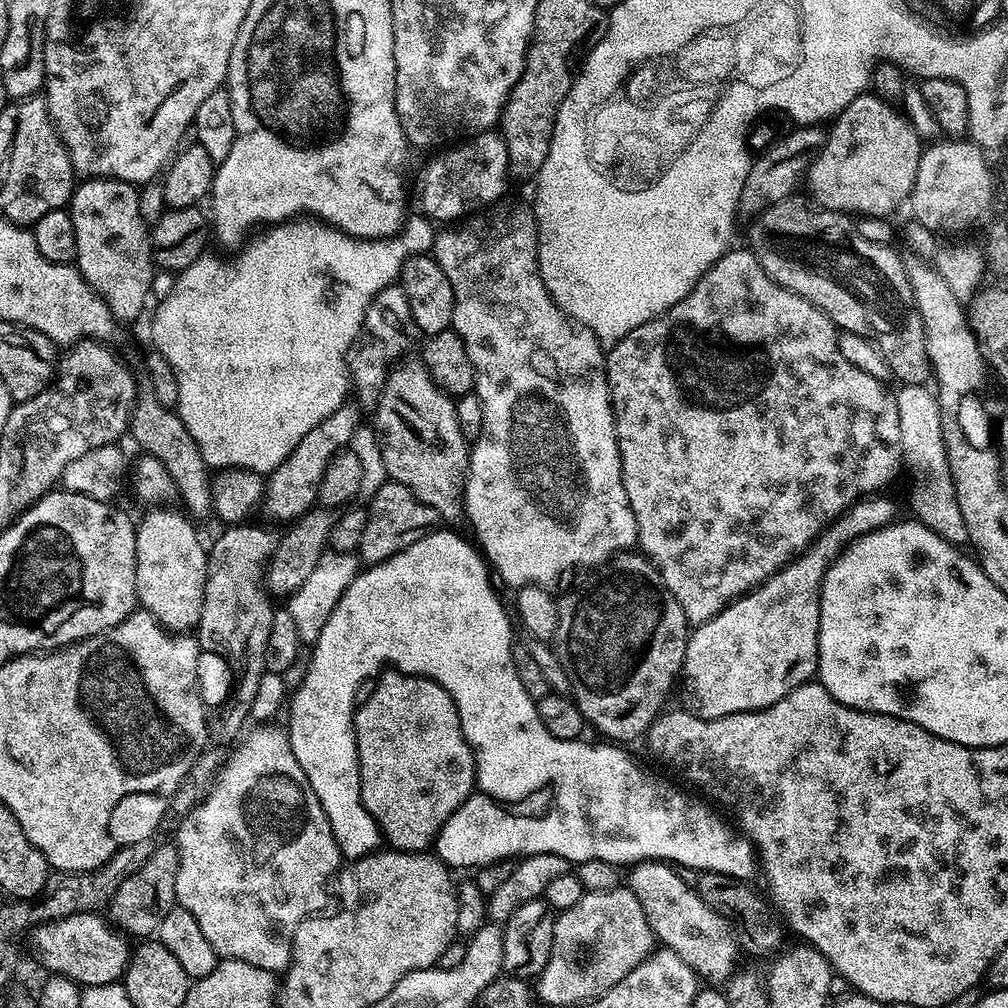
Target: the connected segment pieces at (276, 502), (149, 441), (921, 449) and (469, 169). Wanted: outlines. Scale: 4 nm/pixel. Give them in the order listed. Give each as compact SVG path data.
M345 402L342 406L338 406L338 410L334 410L334 414L330 414L330 418L318 422L318 426L314 426L314 430L310 430L310 434L306 434L306 438L298 442L298 446L294 446L292 453L270 473L266 480L262 504L265 509L268 507L268 512L274 519L295 522L305 512L311 510L317 503L318 486L322 482L322 476L326 474L326 468L339 452L345 451L351 445L348 443L355 438L359 428L359 410L352 405L352 402Z
M144 394L136 401L130 421L130 436L136 439L136 444L143 455L158 458L172 479L175 495L180 495L183 511L193 521L201 522L214 512L212 504L212 480L207 462L202 458L194 438L190 438L190 430L180 420L173 409L164 408L150 394Z
M907 384L901 385L900 390L895 393L896 405L898 406L899 422L899 440L901 457L903 463L914 468L922 474L924 480L918 481L912 488L912 506L913 517L920 523L927 526L928 529L934 530L943 540L951 542L957 546L968 544L968 531L966 530L965 519L962 518L961 507L958 506L956 498L956 487L953 482L953 475L950 474L949 458L945 448L945 434L942 430L941 408L939 397L927 389L924 384Z
M497 131L480 134L437 153L424 168L418 188L421 213L435 223L450 224L497 203L510 181L511 153Z

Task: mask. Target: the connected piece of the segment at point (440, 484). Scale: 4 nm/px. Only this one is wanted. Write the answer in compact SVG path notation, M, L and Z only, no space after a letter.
M409 358L401 359L399 363L389 371L388 376L384 379L384 389L381 390L380 396L374 401L374 408L376 408L376 428L380 431L380 460L384 463L385 470L388 471L387 479L389 481L406 486L418 499L422 502L426 502L426 506L434 506L434 510L438 510L438 514L445 521L452 520L456 515L458 517L461 515L464 507L464 482L468 478L470 444L469 441L462 438L462 430L458 430L458 418L456 417L456 405L453 397L443 392L434 382L434 378L430 378L426 366L419 358L408 359Z

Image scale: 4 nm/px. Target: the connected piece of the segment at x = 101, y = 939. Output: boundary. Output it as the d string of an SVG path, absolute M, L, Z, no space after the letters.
M95 912L70 914L70 918L65 920L40 924L31 936L36 943L36 952L41 962L49 968L49 973L70 978L81 986L117 983L128 968L128 960L133 954L130 944L128 948L129 937Z

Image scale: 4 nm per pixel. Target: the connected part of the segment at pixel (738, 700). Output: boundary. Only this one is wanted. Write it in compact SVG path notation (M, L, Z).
M873 494L857 500L827 525L791 564L781 568L752 591L736 597L713 620L695 625L688 637L682 669L682 684L684 680L684 688L688 691L687 711L703 720L739 712L758 712L762 708L772 708L774 702L786 698L786 694L798 686L809 683L817 675L820 666L820 591L828 567L860 536L885 528L896 519L896 504L887 500L884 494Z

